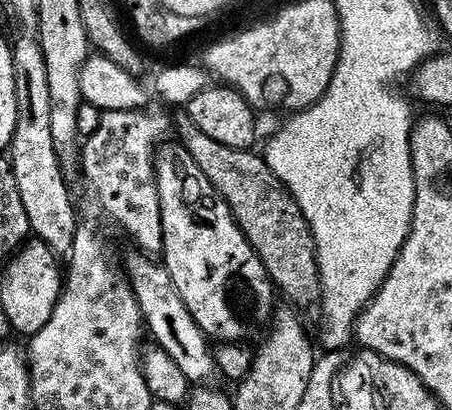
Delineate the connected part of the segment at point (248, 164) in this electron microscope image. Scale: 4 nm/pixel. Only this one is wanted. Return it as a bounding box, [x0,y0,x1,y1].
[173,111,322,310]

